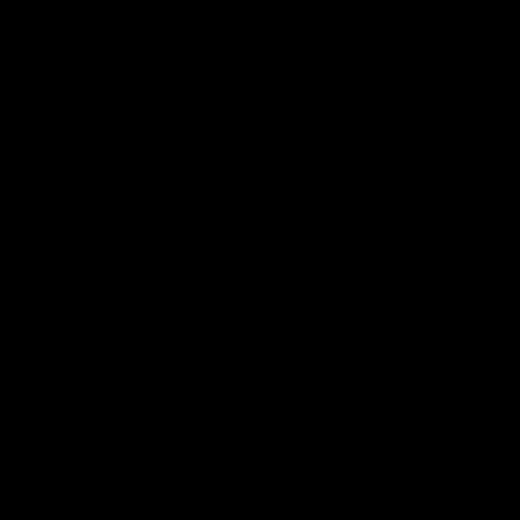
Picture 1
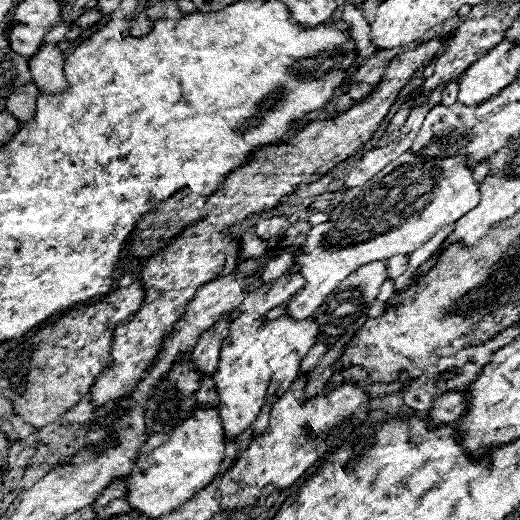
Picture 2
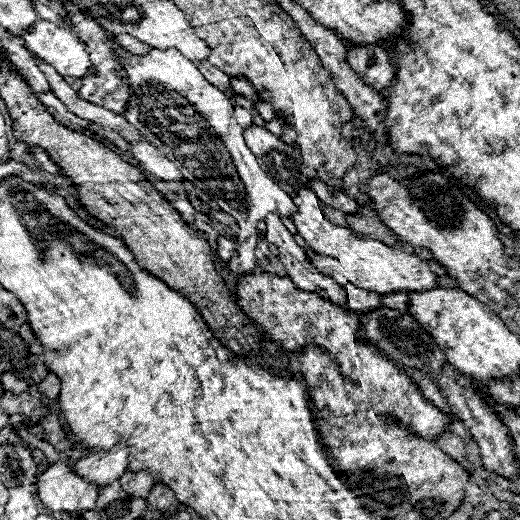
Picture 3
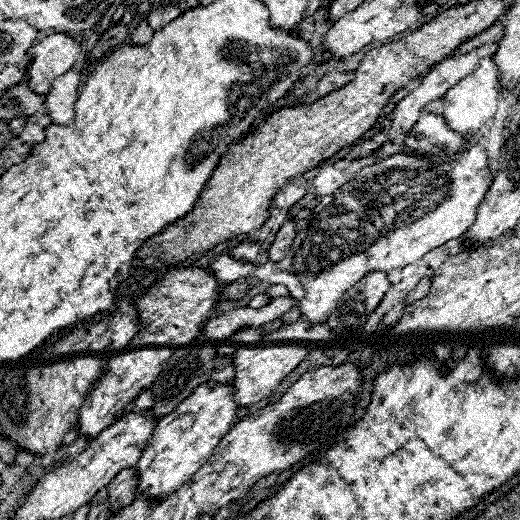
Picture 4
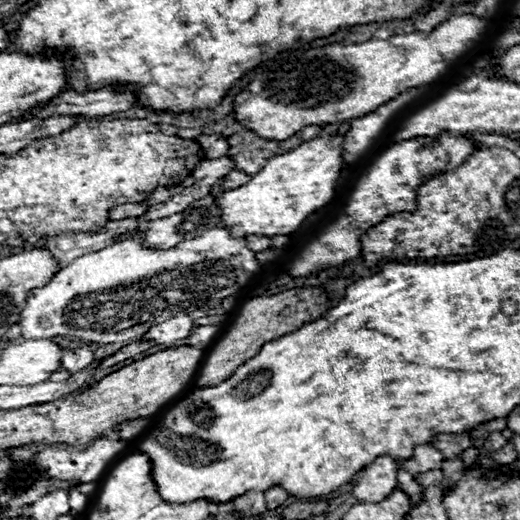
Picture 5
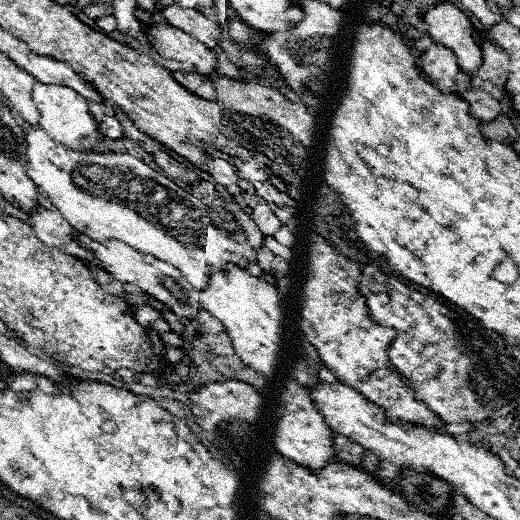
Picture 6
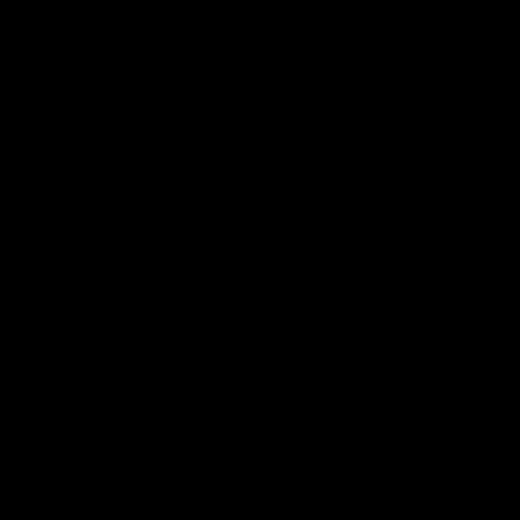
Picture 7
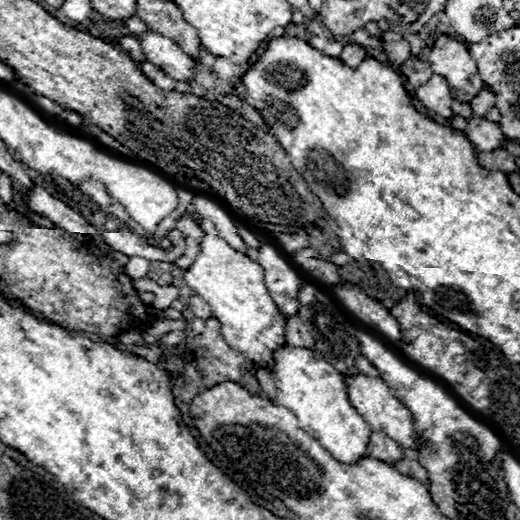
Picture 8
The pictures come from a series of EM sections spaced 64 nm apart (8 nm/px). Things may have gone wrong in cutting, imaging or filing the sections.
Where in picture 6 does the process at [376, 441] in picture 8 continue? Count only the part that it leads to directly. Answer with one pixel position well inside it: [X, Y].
[350, 453]

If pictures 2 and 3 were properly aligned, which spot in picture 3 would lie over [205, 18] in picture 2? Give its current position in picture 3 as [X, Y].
[30, 315]

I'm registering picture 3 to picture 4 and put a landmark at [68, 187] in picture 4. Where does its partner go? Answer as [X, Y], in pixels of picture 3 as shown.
[189, 435]

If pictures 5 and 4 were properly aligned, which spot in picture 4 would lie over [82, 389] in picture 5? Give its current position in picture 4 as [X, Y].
[401, 100]

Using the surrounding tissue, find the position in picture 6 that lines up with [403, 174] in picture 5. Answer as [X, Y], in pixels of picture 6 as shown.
[368, 359]

